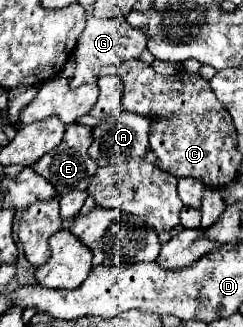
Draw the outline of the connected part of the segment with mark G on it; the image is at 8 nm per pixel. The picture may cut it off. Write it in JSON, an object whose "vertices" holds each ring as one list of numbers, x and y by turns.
{"vertices":[[88,17,86,21,86,29,80,35,76,49,74,49,74,59,76,59,76,71,74,77,70,79,70,87,80,87,84,83,96,83,96,73,100,67,104,65,114,65,120,61,128,61,128,59,138,59,140,53,146,49,148,37,144,35,144,31,128,25,122,19,98,19,98,17]]}

